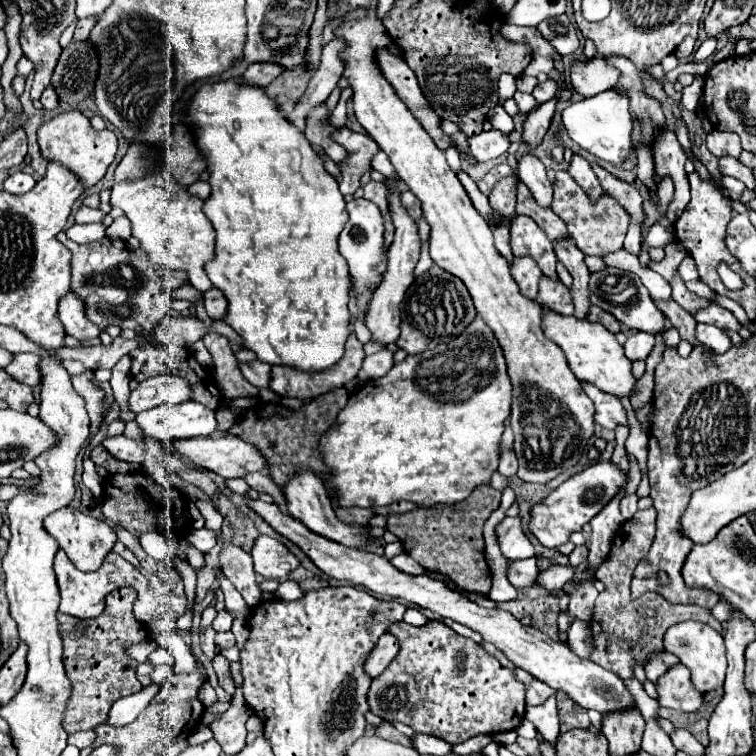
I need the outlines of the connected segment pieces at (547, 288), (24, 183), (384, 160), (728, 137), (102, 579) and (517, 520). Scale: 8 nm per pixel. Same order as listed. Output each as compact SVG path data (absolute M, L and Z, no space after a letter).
M547 275L541 277L537 303L545 305L549 309L555 309L557 313L573 315L573 299L571 299L571 293L569 293L569 289L559 279L551 279Z
M15 171L15 173L11 173L11 175L5 179L3 189L9 191L9 193L13 193L13 195L23 195L23 193L31 191L33 185L35 185L35 179L33 179L29 173L25 173L25 171Z
M379 151L379 153L373 157L371 167L373 167L375 171L379 171L383 177L393 177L393 175L395 175L395 169L393 169L393 165L391 165L391 161L389 161L389 157L387 157L385 151Z
M711 129L707 133L707 147L715 157L723 157L723 155L733 155L739 157L741 155L741 141L735 133L729 131L719 131L719 129Z
M59 549L55 553L55 575L57 575L57 583L59 583L59 589L61 589L61 605L59 605L59 611L61 613L67 613L67 615L73 615L73 617L79 617L79 619L91 619L91 617L97 617L103 613L105 609L105 597L113 591L113 589L119 589L119 587L131 587L137 591L137 599L135 599L135 619L141 621L141 623L151 623L153 617L155 617L155 609L157 609L157 601L153 597L153 589L147 581L147 577L137 569L133 567L131 563L127 563L123 557L115 555L115 553L109 553L101 567L93 573L85 573L85 571L79 571L71 561L69 557L65 555L63 549Z
M505 517L497 527L497 535L499 535L501 553L507 559L515 561L535 555L533 543L527 539L527 535L521 529L521 517Z

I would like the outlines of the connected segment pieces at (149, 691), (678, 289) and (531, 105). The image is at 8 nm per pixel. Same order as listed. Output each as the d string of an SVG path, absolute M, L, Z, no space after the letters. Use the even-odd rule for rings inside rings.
M154 683L141 689L135 695L123 697L115 702L111 707L109 721L113 725L127 725L149 705L149 701L157 694L159 687Z
M679 275L671 279L671 287L673 287L673 301L677 301L677 303L679 303L685 311L689 311L691 315L695 315L695 313L701 311L703 307L709 307L709 305L711 305L709 299L701 299L701 297L697 297L695 293L687 291L687 289L685 289L685 283L683 283L683 279L681 279Z
M517 91L515 95L513 95L513 99L517 101L517 107L519 107L519 113L529 113L531 109L535 109L537 107L537 101L535 101L535 97L531 95L531 93L521 93L521 91Z

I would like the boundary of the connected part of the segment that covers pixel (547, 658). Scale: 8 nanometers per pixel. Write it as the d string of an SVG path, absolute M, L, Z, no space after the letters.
M249 499L247 505L257 515L261 515L279 535L293 541L329 577L339 579L339 581L349 581L353 585L363 585L369 591L379 593L379 595L405 599L405 601L415 603L419 607L425 607L425 609L429 609L429 611L433 611L433 613L437 613L445 619L453 619L453 621L477 631L483 637L483 641L493 643L497 649L501 649L515 667L531 673L533 677L545 681L549 687L553 687L557 691L563 689L581 707L595 709L599 713L609 713L609 711L617 711L617 709L627 709L627 705L635 705L635 701L629 695L629 691L625 689L621 677L617 677L615 673L603 669L601 665L597 665L593 661L577 657L561 641L553 641L545 633L541 633L533 627L521 625L509 611L485 609L485 607L469 601L467 597L459 595L457 591L451 591L441 581L435 581L435 579L425 577L425 575L409 575L409 573L399 571L383 555L375 555L375 553L369 553L365 549L347 547L347 545L331 541L323 535L317 535L317 533L309 531L301 521L291 517L289 513L283 513L277 503L263 503L259 499L257 501Z

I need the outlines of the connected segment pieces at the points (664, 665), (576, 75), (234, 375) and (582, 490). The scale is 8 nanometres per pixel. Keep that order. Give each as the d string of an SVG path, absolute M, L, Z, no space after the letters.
M657 651L645 661L645 673L655 683L659 673L663 673L665 669L669 669L669 665L675 665L675 663L677 663L677 657L673 657L667 651Z
M593 57L575 61L571 65L571 87L581 97L595 97L605 89L617 87L621 71L613 67L605 57Z
M207 333L203 337L205 347L209 349L213 363L215 363L215 381L221 389L221 395L225 399L235 399L235 397L251 397L259 395L257 387L249 385L243 377L241 371L237 369L237 359L231 351L231 345L225 337L217 333Z
M599 461L587 467L585 471L575 473L565 483L561 483L555 491L551 491L545 501L537 503L531 509L529 529L545 547L557 549L569 541L569 535L573 531L579 531L585 523L589 523L621 491L625 481L627 481L625 473L613 461Z

